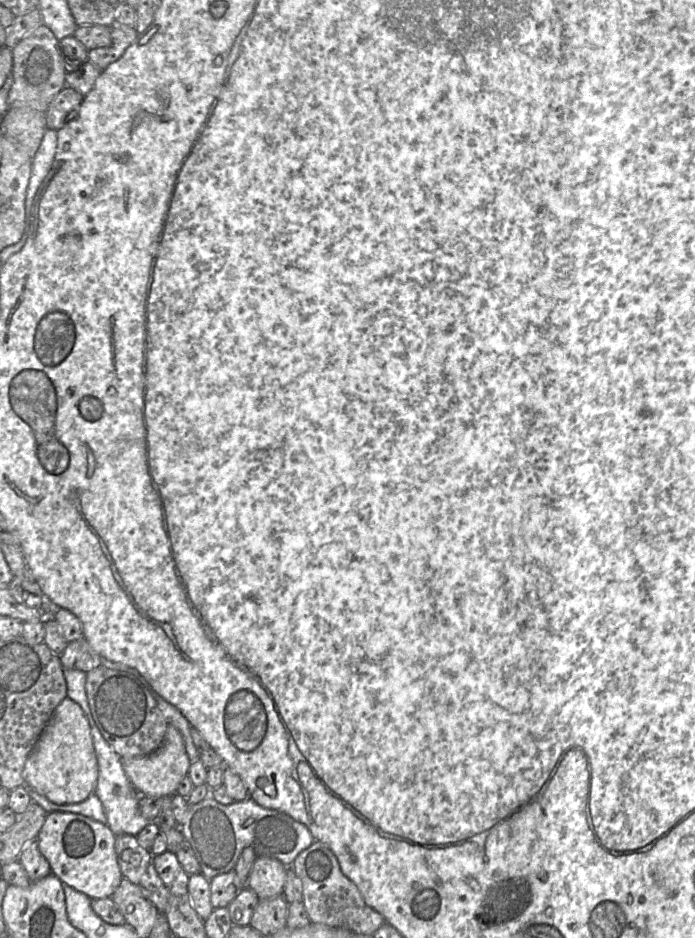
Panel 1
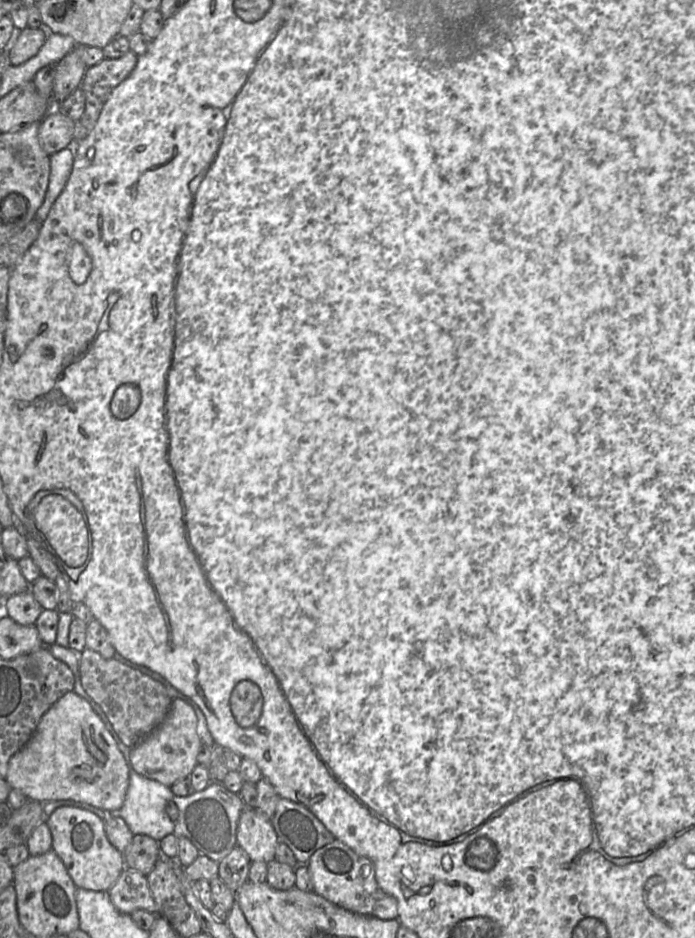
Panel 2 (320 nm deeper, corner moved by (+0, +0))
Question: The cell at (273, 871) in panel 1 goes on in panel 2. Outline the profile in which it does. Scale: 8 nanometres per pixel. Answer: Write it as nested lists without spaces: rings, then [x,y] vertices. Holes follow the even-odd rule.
[[[244,806],[238,821],[237,845],[246,852],[250,860],[271,862],[275,859],[278,843],[279,839],[271,819],[254,807]]]

